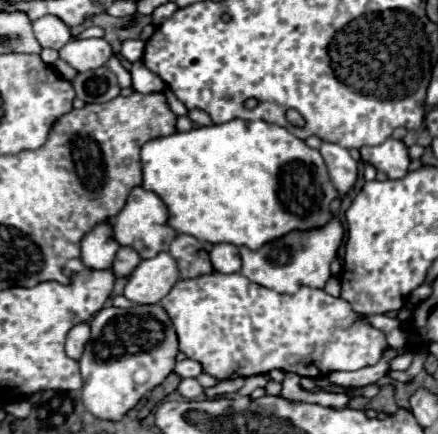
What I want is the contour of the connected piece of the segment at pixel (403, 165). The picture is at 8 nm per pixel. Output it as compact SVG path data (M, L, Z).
M388 138L380 146L360 148L360 154L364 162L374 164L374 168L390 176L390 180L398 180L408 174L410 156L408 156L408 146L402 140Z

